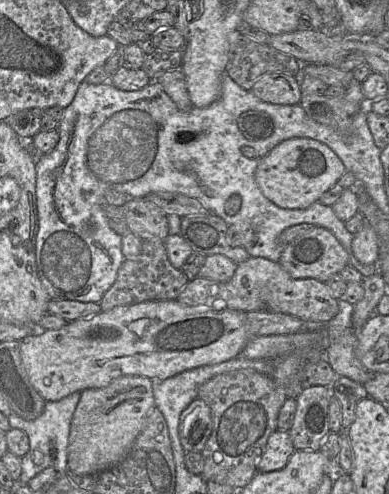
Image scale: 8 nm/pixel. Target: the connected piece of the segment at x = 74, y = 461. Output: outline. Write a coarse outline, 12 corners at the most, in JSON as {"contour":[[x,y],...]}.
{"contour":[[152,380],[83,390],[68,469],[120,463],[154,407]]}

